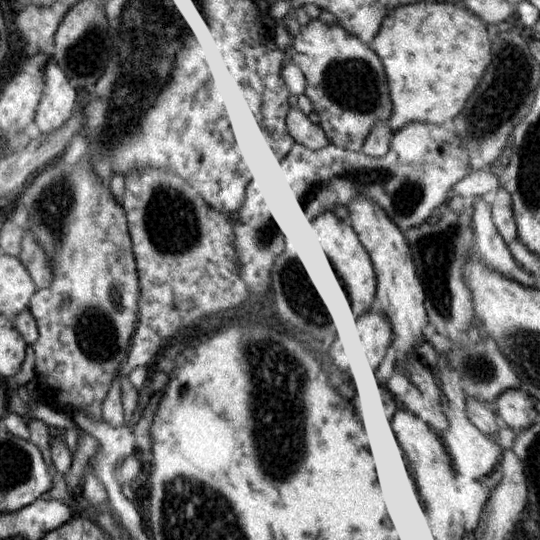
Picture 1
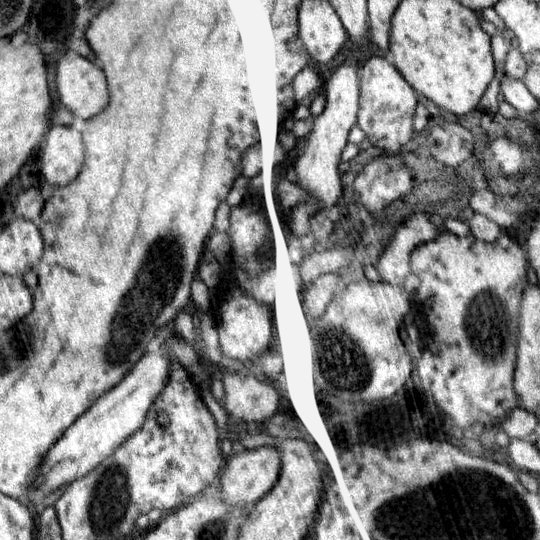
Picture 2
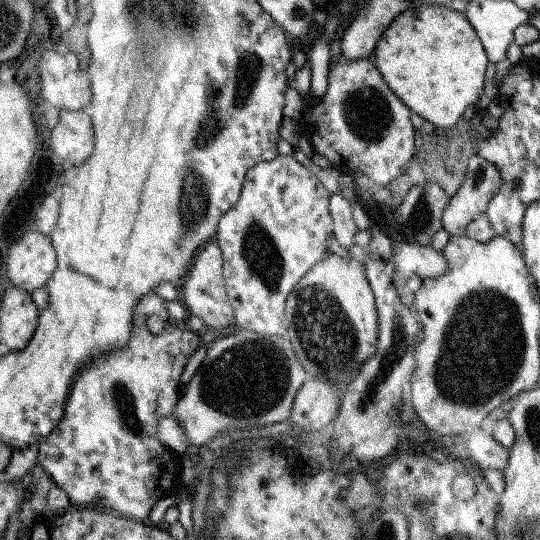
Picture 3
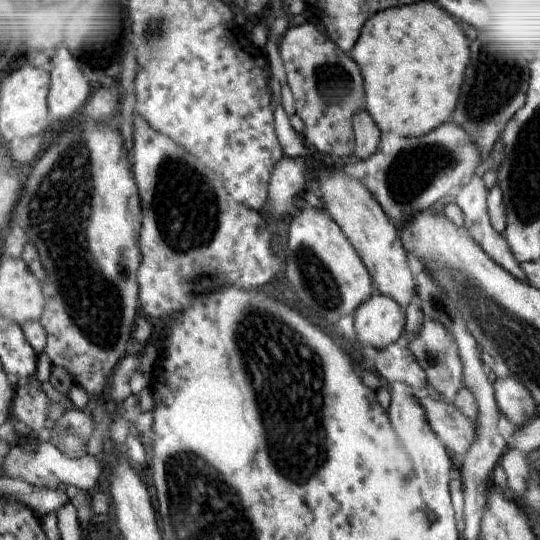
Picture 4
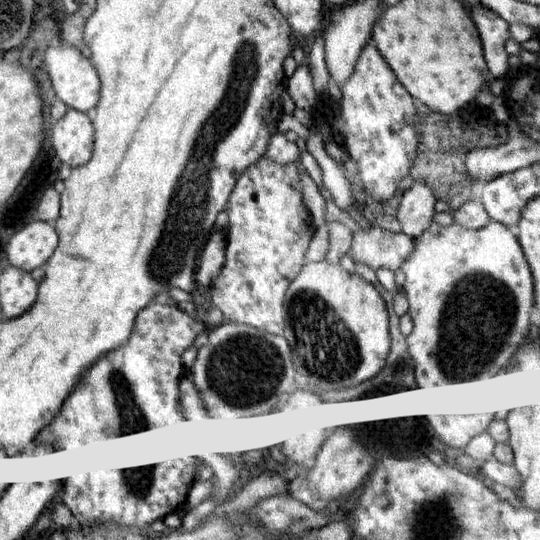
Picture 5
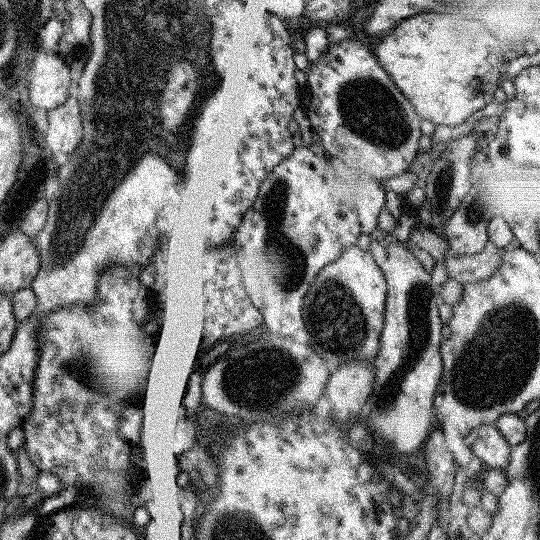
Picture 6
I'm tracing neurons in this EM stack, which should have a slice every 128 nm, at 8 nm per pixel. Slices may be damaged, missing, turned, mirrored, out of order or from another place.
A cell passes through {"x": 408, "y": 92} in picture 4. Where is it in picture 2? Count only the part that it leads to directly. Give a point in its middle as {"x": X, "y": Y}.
{"x": 437, "y": 47}

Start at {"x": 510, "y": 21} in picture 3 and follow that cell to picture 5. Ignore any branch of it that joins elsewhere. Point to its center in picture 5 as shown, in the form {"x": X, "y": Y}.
{"x": 495, "y": 32}

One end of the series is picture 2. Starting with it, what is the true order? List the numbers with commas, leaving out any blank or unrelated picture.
2, 5, 3, 6, 1, 4

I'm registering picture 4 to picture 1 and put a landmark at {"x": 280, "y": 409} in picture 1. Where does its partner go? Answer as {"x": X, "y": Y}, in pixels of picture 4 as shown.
{"x": 290, "y": 404}

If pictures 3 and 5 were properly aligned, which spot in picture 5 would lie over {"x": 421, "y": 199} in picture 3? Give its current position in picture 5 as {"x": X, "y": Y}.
{"x": 420, "y": 189}

